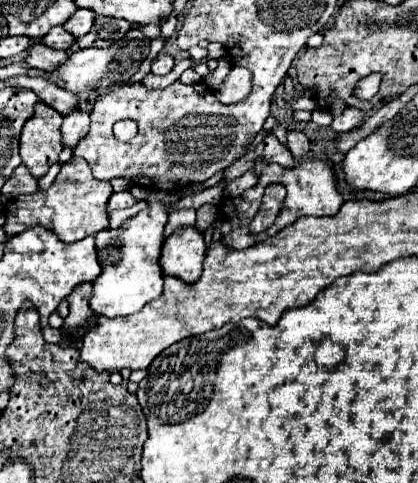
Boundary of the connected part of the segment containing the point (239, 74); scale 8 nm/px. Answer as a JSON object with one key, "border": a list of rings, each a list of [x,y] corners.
{"border":[[[234,65],[226,75],[226,79],[214,89],[214,95],[220,103],[232,105],[244,99],[250,93],[250,89],[252,89],[252,73],[244,67]]]}

